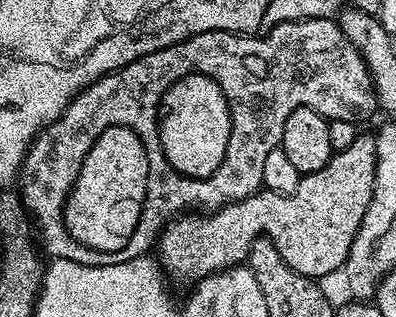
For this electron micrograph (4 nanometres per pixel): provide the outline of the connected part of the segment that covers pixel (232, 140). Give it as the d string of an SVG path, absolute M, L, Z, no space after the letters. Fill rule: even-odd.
M308 18L303 21L284 22L278 26L272 27L270 30L263 32L261 35L239 35L230 33L229 31L204 31L200 35L192 35L188 39L184 39L180 43L176 43L172 47L164 47L160 51L152 51L148 55L144 55L140 59L136 59L132 63L128 63L123 69L118 69L115 73L106 73L98 81L92 82L87 89L82 89L68 103L68 107L62 112L58 120L45 125L39 133L34 134L34 141L30 144L30 150L26 152L26 157L22 160L22 171L16 178L16 189L22 198L22 205L32 222L33 228L36 230L37 240L40 242L41 248L51 254L54 259L68 259L72 263L80 263L81 265L108 265L111 264L111 254L101 253L98 250L92 250L84 246L83 243L77 242L76 239L70 237L65 227L65 219L63 217L63 205L66 203L66 198L71 191L71 185L74 183L74 178L81 169L82 159L92 147L94 141L106 128L113 125L123 125L130 128L139 136L140 142L144 145L144 151L147 155L152 155L152 161L158 163L158 175L168 175L168 177L156 177L156 181L152 185L147 185L147 189L152 189L152 193L146 193L143 203L148 203L148 209L166 209L170 211L170 219L179 215L185 214L187 211L213 211L222 209L226 205L231 205L237 201L243 201L246 197L251 197L252 194L259 192L263 188L262 180L264 179L264 158L267 157L268 151L279 148L282 144L282 136L284 135L284 123L288 123L288 115L292 115L292 111L296 111L296 107L308 107L312 111L316 111L321 117L325 117L330 121L353 121L362 123L365 117L370 117L373 113L379 112L378 96L374 94L374 84L370 78L370 71L366 68L364 59L358 53L356 47L352 47L352 43L348 43L348 39L342 34L342 29L339 27L337 20L324 18ZM190 73L199 73L200 75L210 76L216 83L220 85L220 90L223 91L227 99L227 105L231 111L231 137L228 139L227 151L224 155L223 162L220 167L216 168L214 174L208 178L190 178L183 177L177 173L173 167L169 165L168 159L165 158L164 151L161 149L161 143L158 139L158 124L159 124L159 102L170 87L181 77L188 76Z

